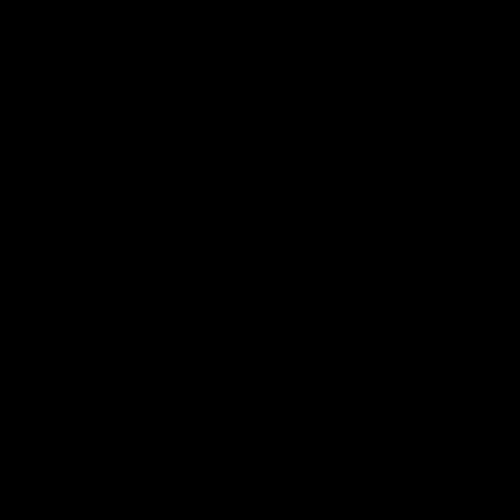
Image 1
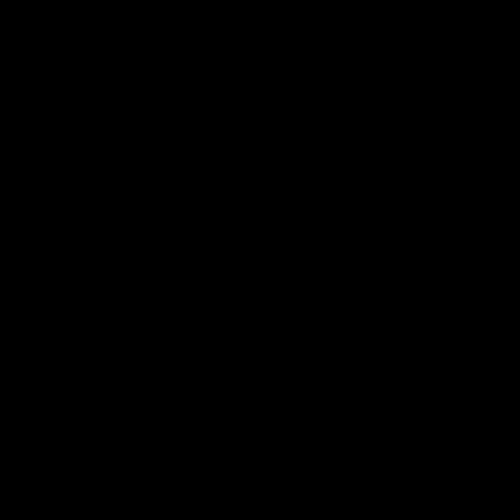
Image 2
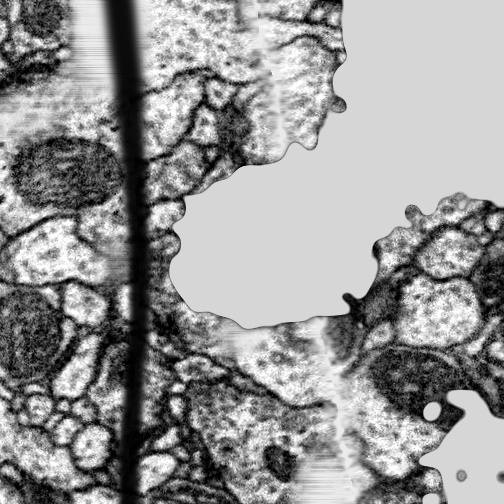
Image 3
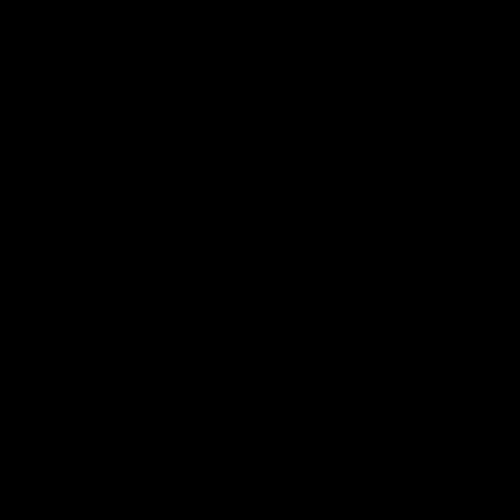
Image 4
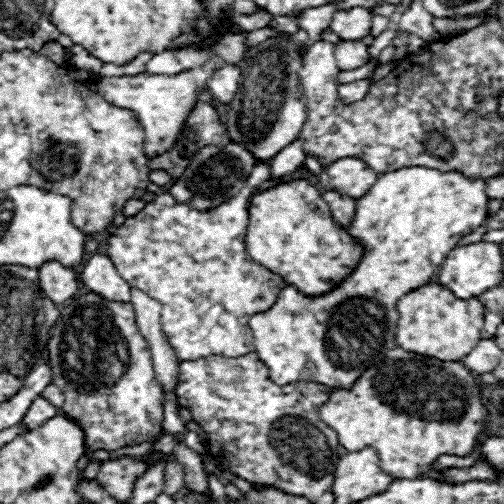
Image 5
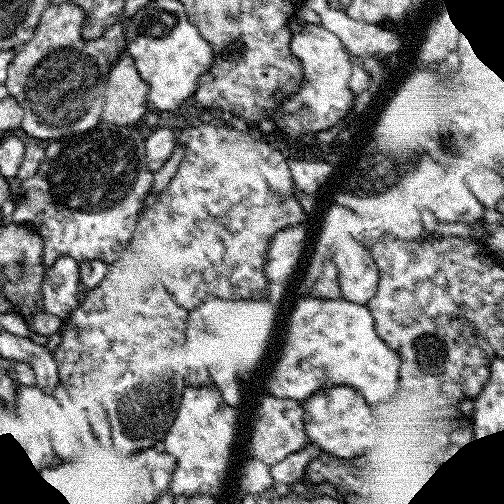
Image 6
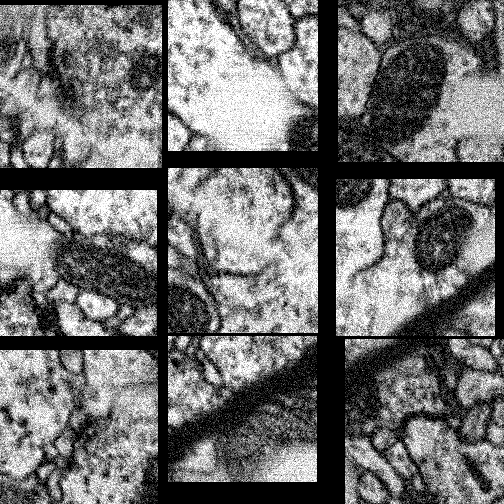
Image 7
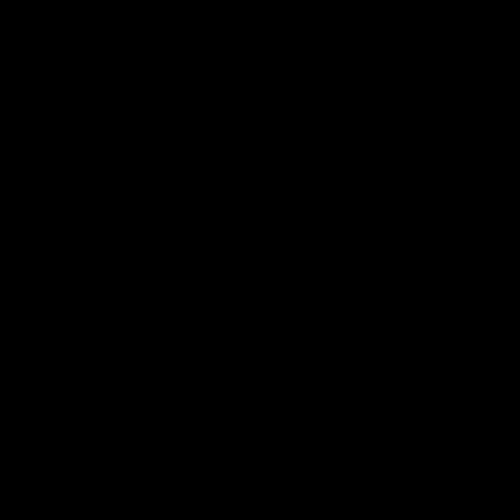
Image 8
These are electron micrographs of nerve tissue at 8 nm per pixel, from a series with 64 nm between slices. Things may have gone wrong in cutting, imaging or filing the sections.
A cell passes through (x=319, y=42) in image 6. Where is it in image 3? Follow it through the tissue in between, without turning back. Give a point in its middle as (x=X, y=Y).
(x=152, y=127)

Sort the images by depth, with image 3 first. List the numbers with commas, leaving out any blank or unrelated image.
3, 7, 5, 6

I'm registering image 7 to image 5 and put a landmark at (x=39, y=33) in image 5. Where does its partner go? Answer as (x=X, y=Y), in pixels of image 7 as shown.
(x=34, y=488)

